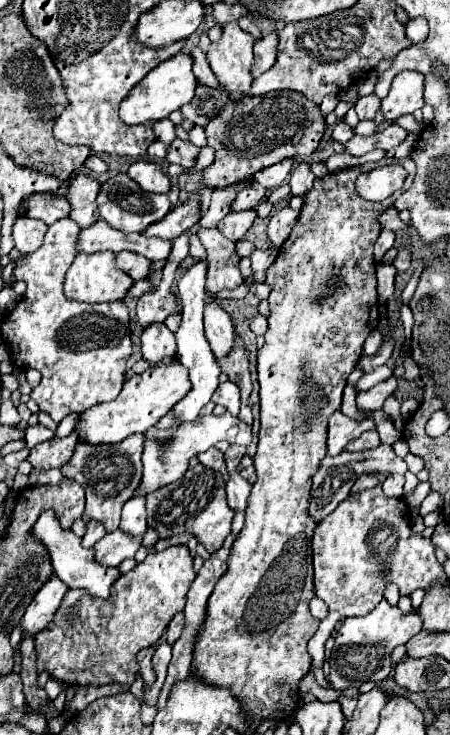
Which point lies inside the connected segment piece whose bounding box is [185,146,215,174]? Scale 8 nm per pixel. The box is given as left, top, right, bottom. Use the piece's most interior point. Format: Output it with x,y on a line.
206,156

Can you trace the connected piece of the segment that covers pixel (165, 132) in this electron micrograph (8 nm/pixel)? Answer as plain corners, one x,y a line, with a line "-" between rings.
163,118
155,124
155,134
157,134
157,140
165,142
165,144
171,144
177,134
175,134
175,124
169,120
169,118

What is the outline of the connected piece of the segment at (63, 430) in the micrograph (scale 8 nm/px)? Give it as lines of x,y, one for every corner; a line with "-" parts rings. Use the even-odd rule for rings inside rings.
79,414
67,416
67,418
59,424
59,428
57,428
57,436
67,436
67,434
71,434
71,432
75,430
77,422
79,422

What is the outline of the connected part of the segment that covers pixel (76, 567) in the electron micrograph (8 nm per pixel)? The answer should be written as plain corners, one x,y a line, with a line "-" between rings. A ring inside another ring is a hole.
51,510
43,512
37,520
37,524
33,526
31,536
39,542
43,542
51,554
51,562
53,562
53,570
55,574
69,586
69,588
83,588
93,596
99,598
109,598
111,596
111,586
115,582
115,578
121,576
119,568
111,568
111,566
103,566
95,560
95,550
87,550
81,546
81,538
75,536
71,530
63,530
61,524
57,522
55,514

